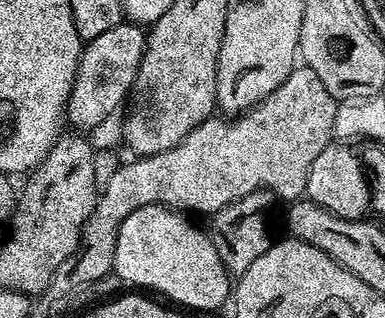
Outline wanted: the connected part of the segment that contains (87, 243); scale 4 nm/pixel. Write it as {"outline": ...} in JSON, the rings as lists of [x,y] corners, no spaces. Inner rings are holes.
{"outline":[[[299,65],[251,110],[230,121],[206,119],[173,149],[124,162],[98,192],[93,213],[89,213],[89,221],[83,226],[79,248],[53,273],[46,298],[54,301],[61,293],[113,271],[119,226],[133,209],[156,203],[180,213],[196,211],[210,217],[227,203],[254,191],[268,192],[276,200],[298,200],[307,190],[313,161],[333,141],[336,108],[337,102],[321,85],[321,77],[313,69]]]}

